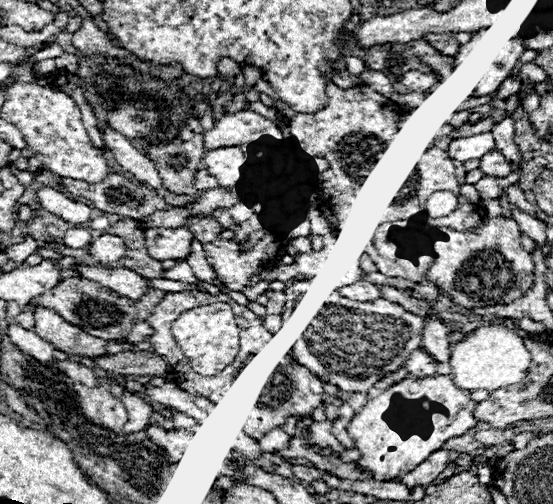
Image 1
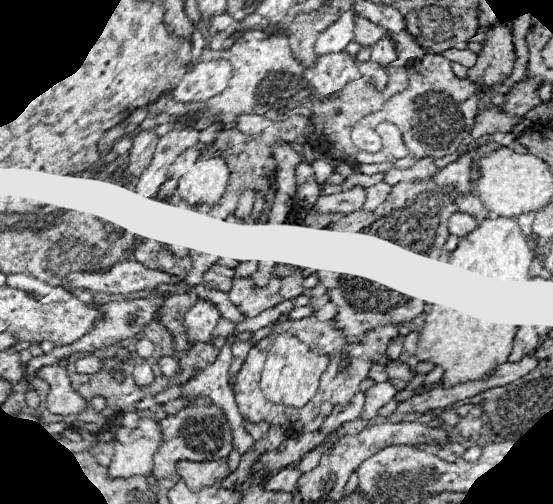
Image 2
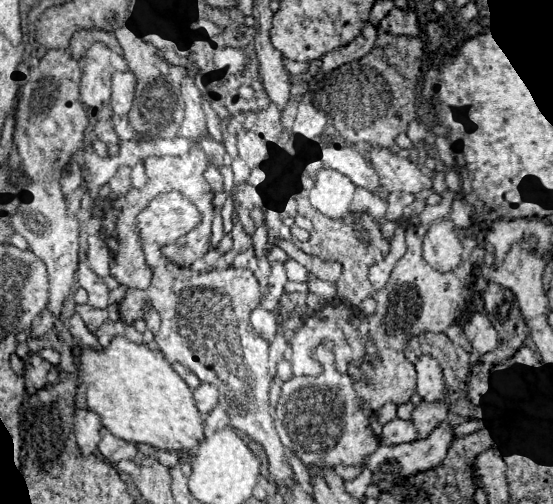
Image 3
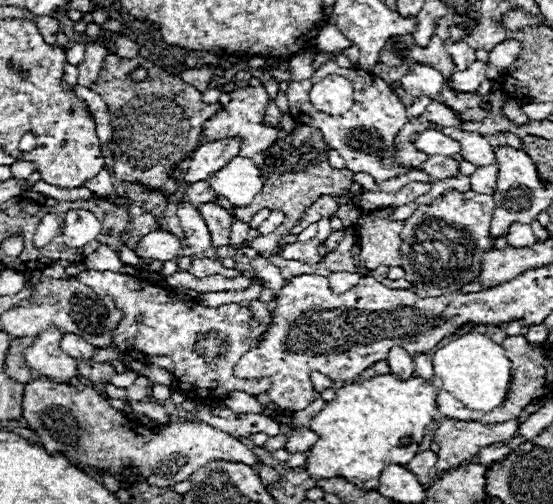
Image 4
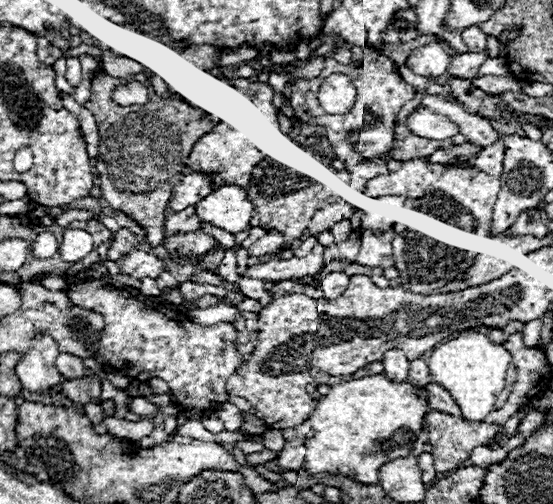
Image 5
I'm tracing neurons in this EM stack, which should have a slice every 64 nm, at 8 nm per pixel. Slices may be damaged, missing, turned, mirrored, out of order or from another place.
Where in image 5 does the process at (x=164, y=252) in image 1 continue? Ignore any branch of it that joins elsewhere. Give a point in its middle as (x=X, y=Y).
(x=141, y=264)

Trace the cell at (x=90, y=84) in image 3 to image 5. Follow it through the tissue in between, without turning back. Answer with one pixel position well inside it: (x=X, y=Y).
(x=36, y=369)

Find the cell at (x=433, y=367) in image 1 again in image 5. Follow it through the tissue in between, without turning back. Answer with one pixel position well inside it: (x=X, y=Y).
(x=396, y=366)

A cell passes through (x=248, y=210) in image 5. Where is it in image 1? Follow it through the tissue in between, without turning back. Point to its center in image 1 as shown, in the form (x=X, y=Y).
(x=227, y=164)

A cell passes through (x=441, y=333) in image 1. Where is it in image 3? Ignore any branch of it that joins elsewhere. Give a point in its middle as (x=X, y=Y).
(x=218, y=419)

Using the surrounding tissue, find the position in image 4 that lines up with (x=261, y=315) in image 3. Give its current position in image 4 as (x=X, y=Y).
(x=340, y=280)

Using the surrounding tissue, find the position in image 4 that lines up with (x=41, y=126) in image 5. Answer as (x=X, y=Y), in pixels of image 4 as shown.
(x=48, y=106)

